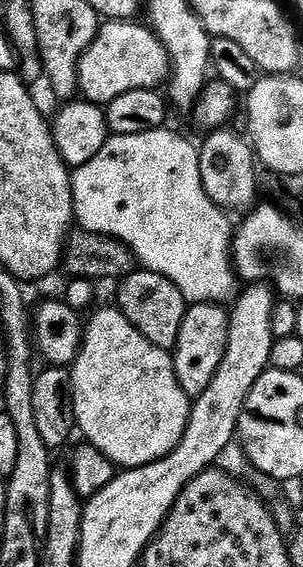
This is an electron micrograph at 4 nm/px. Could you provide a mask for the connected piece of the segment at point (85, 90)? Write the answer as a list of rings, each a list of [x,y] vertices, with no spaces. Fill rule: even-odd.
[[[133,19],[106,20],[97,30],[91,47],[87,47],[81,57],[77,72],[77,88],[84,100],[104,107],[119,99],[119,95],[127,95],[127,91],[157,89],[166,84],[171,73],[169,52],[152,28],[137,23]]]

